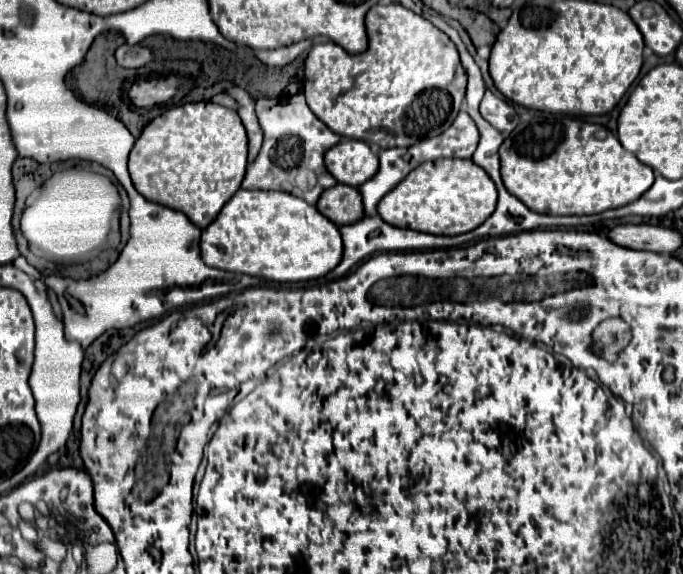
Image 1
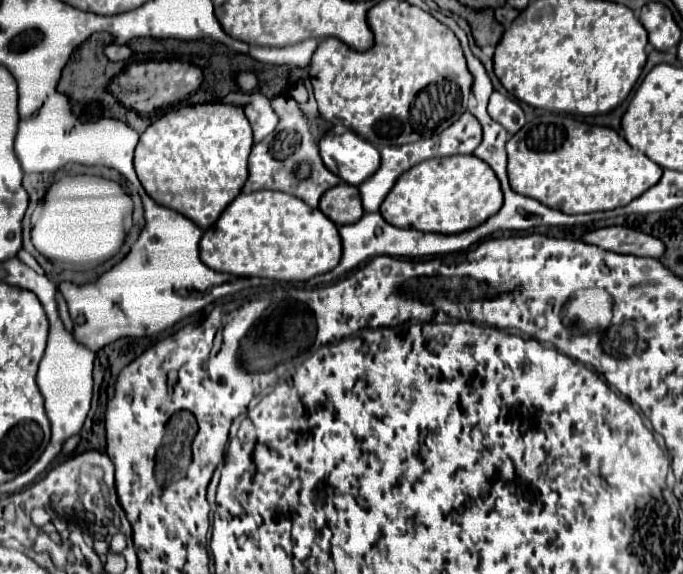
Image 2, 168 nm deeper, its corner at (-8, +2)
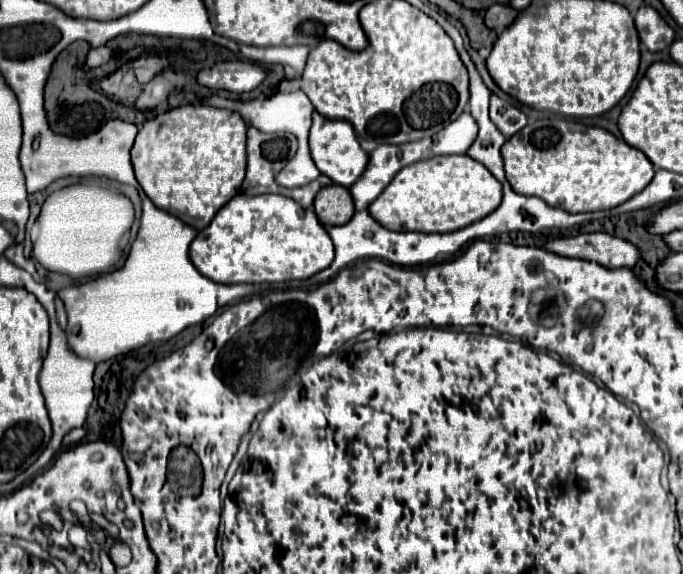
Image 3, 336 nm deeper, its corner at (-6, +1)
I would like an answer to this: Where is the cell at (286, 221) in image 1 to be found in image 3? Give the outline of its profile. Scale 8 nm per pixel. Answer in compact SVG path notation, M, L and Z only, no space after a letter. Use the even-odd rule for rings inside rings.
M236 195L232 197L218 213L216 217L212 219L212 223L200 231L196 235L196 239L192 241L190 245L190 261L194 263L194 267L208 279L216 281L216 283L224 283L224 285L234 285L234 283L280 283L280 281L292 281L292 279L308 279L312 277L314 273L326 269L334 259L334 245L332 245L332 239L328 237L326 229L322 227L322 223L316 219L316 213L314 209L304 209L300 207L294 199L288 199L284 195L256 195L256 197L246 197L246 195Z

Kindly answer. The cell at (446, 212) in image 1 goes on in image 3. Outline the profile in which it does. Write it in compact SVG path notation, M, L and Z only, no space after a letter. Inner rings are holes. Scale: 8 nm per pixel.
M444 155L404 167L368 211L380 225L396 225L392 231L450 233L490 215L500 201L502 185L482 163L468 155Z

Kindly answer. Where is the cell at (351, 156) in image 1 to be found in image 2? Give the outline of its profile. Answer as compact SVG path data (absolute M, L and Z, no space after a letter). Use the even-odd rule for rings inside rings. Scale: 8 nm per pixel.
M328 132L320 140L320 156L330 172L340 176L344 182L352 186L360 186L360 182L368 180L380 168L380 152L360 138L354 132L344 132L336 136Z

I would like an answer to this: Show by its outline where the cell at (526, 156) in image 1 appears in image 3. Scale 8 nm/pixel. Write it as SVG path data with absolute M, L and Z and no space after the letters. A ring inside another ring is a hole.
M526 107L524 111L534 119L528 121L520 135L512 135L502 145L506 179L516 193L540 197L568 213L586 213L612 209L652 181L654 167L648 157L610 131L566 121L564 117L542 115Z

